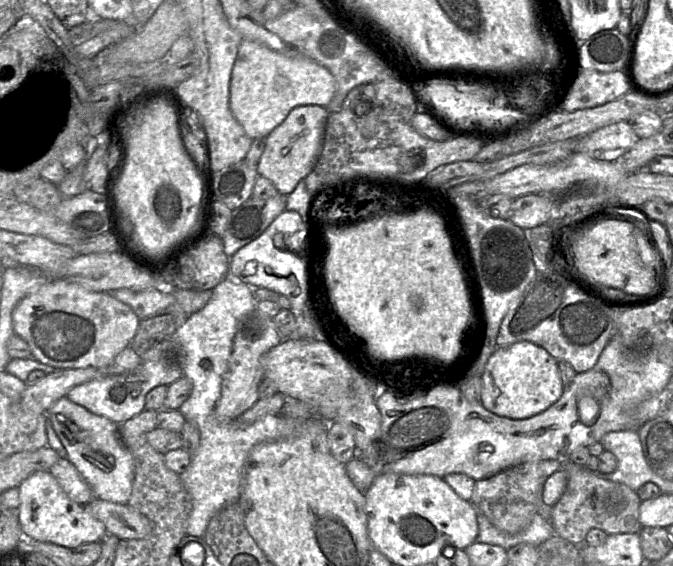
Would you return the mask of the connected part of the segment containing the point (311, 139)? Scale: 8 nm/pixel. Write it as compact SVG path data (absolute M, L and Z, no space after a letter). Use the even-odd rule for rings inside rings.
M304 105L294 108L286 119L265 138L266 147L257 166L259 176L268 178L279 193L290 195L298 183L311 173L320 157L329 116L329 109L319 105Z

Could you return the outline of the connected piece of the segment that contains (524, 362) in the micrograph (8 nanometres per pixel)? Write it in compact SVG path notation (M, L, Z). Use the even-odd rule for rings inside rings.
M529 341L497 347L486 363L481 380L482 406L497 416L510 419L526 419L543 412L564 391L557 360L544 348Z

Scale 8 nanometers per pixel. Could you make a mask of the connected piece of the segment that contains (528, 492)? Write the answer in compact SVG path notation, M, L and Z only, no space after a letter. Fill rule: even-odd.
M525 462L507 468L495 475L476 480L471 503L499 530L515 534L531 523L542 499L547 477L542 475L539 462Z

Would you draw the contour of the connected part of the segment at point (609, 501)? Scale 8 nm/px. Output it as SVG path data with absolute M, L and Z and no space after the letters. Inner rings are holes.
M566 462L565 469L568 474L567 486L560 499L552 506L551 524L555 535L558 535L574 544L582 545L585 543L586 536L591 529L601 529L608 535L621 533L640 533L642 525L640 523L640 499L637 491L625 484L604 479L586 466L576 465Z

